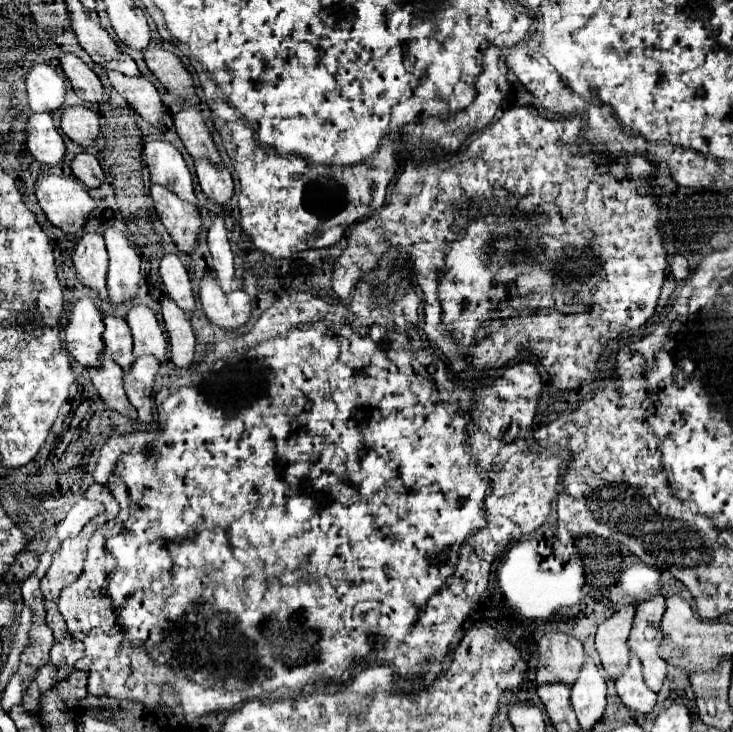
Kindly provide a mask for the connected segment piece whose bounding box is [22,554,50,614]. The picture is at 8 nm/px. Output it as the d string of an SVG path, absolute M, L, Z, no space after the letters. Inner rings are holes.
M40 554L40 562L38 562L38 568L32 572L32 576L22 584L22 596L24 596L24 602L30 604L30 608L34 610L34 614L44 614L44 594L40 590L40 580L42 576L46 574L50 566L50 558L42 558Z

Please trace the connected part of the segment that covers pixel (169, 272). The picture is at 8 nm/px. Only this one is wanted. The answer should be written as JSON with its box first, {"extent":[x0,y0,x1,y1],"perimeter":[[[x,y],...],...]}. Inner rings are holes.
{"extent":[160,254,194,314],"perimeter":[[[164,254],[160,260],[160,276],[164,280],[164,286],[172,300],[188,314],[194,310],[192,300],[192,284],[188,278],[186,268],[182,266],[180,258],[176,254]]]}

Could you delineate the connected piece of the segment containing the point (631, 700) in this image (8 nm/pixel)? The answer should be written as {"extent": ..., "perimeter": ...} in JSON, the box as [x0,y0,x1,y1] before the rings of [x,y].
{"extent":[614,652,656,714],"perimeter":[[[630,652],[630,662],[626,666],[626,672],[622,672],[622,676],[614,684],[620,700],[628,708],[640,714],[648,714],[654,708],[656,692],[650,692],[650,688],[646,688],[642,676],[642,662],[638,660],[638,656],[634,656],[634,652]]]}

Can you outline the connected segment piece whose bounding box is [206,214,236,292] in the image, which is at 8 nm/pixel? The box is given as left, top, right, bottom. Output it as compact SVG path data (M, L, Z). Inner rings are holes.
M218 214L212 220L212 226L208 228L206 234L208 240L208 248L214 260L214 270L218 274L218 280L222 284L224 292L230 292L236 288L234 284L234 256L228 244L228 236L226 236L226 226L224 226L224 216Z

